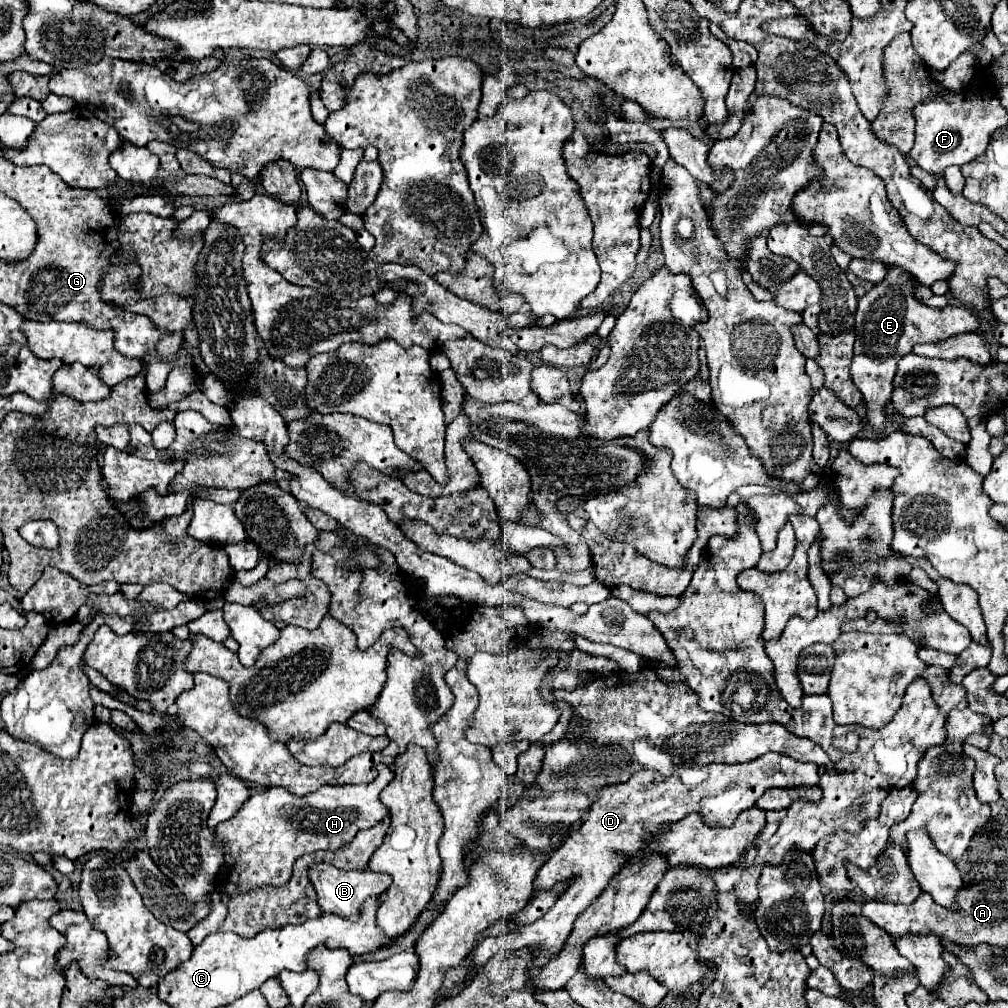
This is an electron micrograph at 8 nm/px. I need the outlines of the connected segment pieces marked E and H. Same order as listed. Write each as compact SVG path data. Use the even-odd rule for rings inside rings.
M889 267L883 283L869 289L861 301L855 315L855 353L851 363L851 375L857 389L863 393L867 409L867 425L875 433L883 433L889 425L887 403L893 393L893 375L897 361L907 355L917 343L937 343L951 335L975 331L979 327L979 317L967 307L947 305L943 309L927 307L913 301L913 277L897 267Z
M385 763L375 765L379 775L367 785L325 785L305 797L291 795L281 787L271 787L251 795L235 817L217 825L215 835L227 839L225 869L221 867L217 887L223 887L231 897L249 891L255 885L283 885L291 877L291 867L297 857L319 849L337 851L361 829L369 829L389 815L381 803L381 791L393 781L395 773Z

